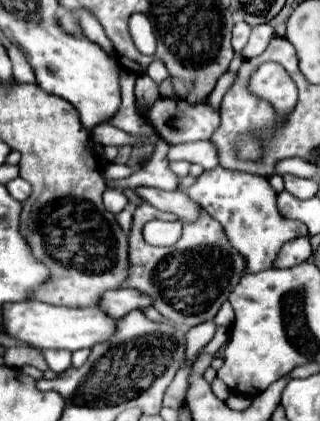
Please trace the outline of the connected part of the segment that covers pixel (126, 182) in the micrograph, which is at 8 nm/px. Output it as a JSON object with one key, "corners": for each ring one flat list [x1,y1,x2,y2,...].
{"corners":[[159,138,157,144,155,144,155,154,145,168,137,170,129,178,109,180,107,188,135,190,137,186,153,186,153,188,161,188,161,190,177,190,177,176,169,170,167,159,169,148,170,145]]}

